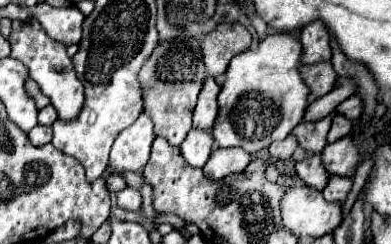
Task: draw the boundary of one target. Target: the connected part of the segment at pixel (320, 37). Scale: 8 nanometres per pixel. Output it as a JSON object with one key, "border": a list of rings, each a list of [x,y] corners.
{"border":[[[314,21],[306,25],[300,31],[300,43],[302,43],[302,63],[312,65],[320,61],[330,61],[332,49],[330,49],[330,35],[320,21]]]}

